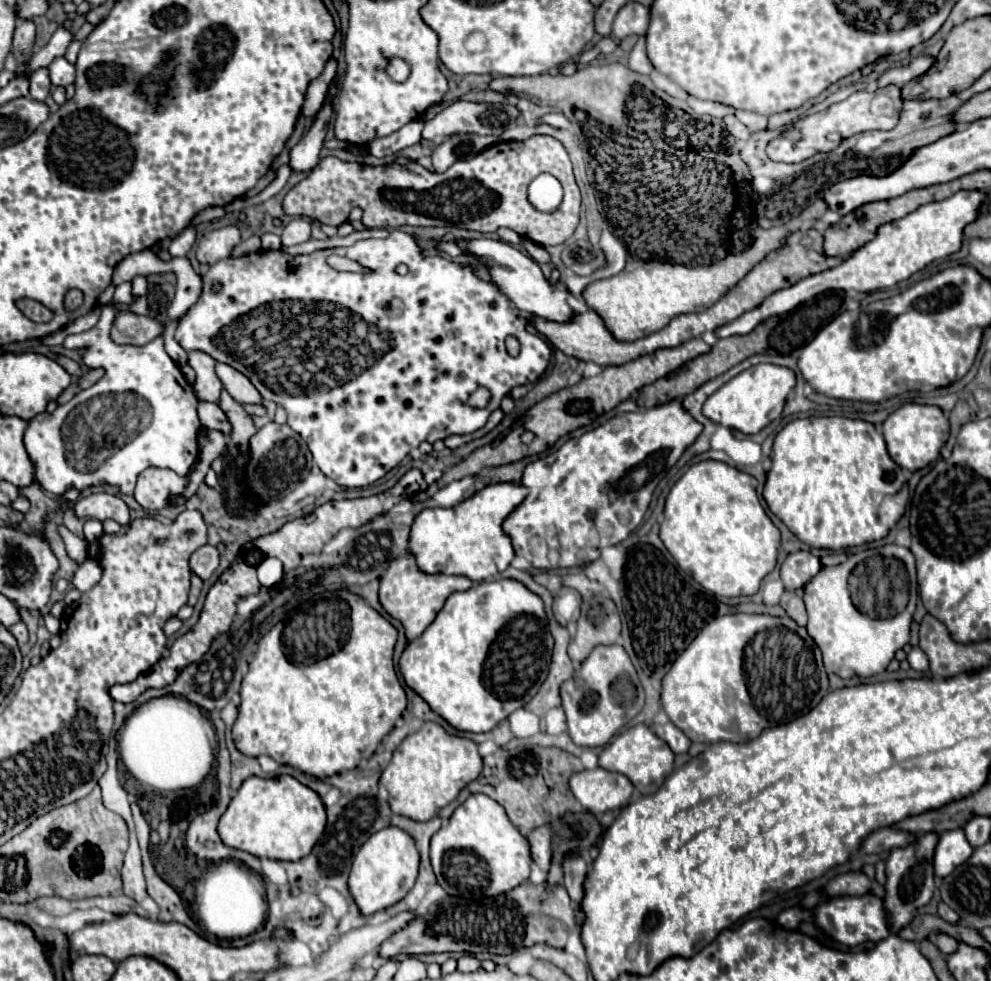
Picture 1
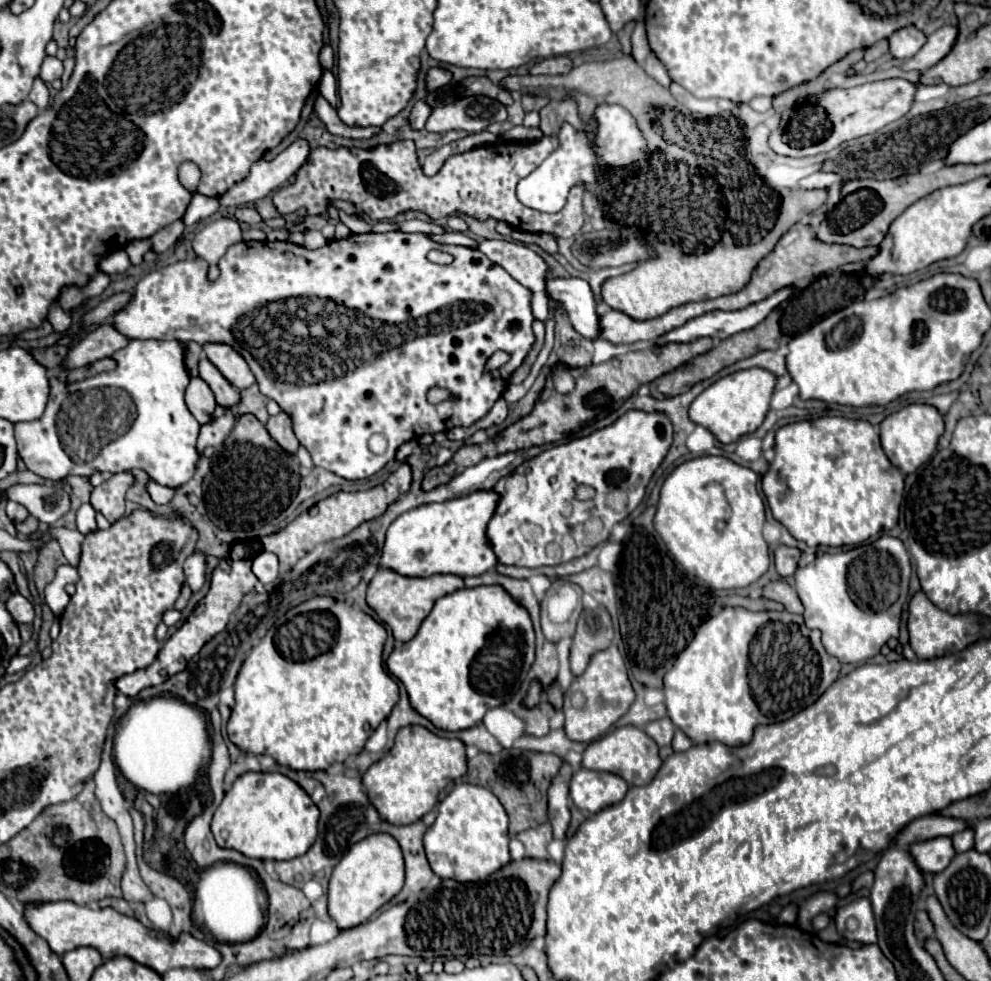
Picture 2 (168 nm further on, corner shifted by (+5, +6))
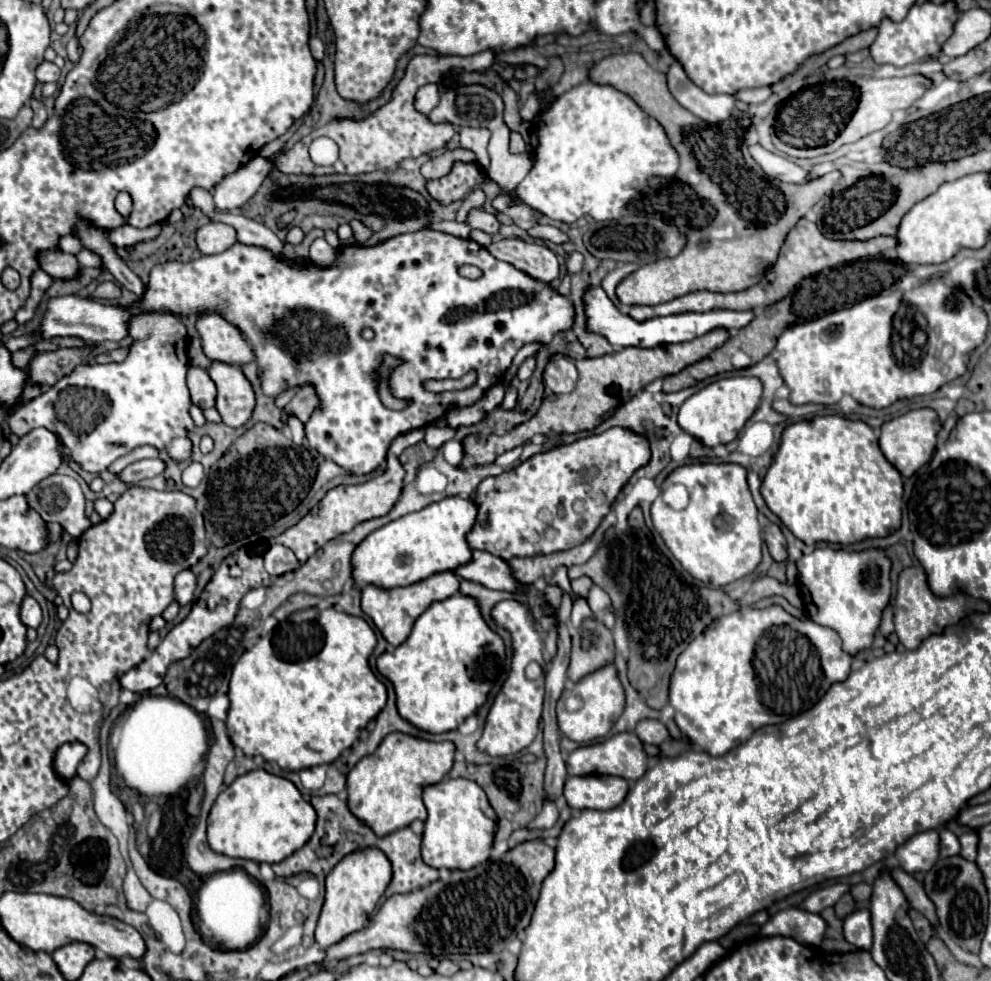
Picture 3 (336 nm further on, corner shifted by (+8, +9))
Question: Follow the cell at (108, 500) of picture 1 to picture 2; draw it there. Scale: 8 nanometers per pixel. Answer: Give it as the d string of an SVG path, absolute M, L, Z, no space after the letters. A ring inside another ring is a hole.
M117 473L91 491L89 503L95 507L95 511L103 513L109 523L115 523L125 515L125 491L131 483L133 477L129 473Z

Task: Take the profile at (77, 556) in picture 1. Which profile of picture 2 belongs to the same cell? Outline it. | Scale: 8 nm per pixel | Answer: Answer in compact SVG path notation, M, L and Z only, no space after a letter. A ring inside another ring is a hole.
M59 483L11 485L3 491L3 495L27 507L33 517L47 525L53 525L69 511L69 491Z

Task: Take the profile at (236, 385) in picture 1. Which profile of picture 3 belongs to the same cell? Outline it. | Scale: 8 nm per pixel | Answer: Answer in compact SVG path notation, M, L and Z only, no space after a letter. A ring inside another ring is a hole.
M206 312L198 316L196 330L202 338L204 352L210 360L238 366L254 360L252 348L242 338L240 330L226 318L222 318L218 312Z

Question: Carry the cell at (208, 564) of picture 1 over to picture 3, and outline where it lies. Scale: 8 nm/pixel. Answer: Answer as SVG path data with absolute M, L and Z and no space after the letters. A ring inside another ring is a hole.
M190 570L180 572L174 580L174 598L176 598L176 602L180 606L190 604L192 596L194 596L194 590L196 590L196 576Z

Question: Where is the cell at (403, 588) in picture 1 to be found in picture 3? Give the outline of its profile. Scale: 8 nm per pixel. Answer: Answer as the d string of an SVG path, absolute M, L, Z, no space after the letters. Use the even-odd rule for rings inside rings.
M438 572L438 574L432 574L430 578L426 578L422 582L416 582L416 584L404 586L404 588L392 588L392 590L382 590L378 586L368 584L362 588L362 612L372 618L372 622L382 632L382 636L386 638L388 644L400 646L410 636L416 618L432 602L446 600L446 598L458 594L458 590L460 590L460 582L452 572Z

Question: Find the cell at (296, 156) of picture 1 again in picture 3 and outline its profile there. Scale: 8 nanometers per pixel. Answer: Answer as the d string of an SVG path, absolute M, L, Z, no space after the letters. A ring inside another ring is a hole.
M262 156L252 158L248 166L228 174L220 184L216 184L214 188L216 208L222 212L240 208L256 194L256 190L270 172L272 172L272 164L266 158Z

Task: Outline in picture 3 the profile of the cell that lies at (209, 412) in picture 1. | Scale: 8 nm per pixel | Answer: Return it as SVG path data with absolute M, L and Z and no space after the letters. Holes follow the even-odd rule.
M190 366L190 370L188 370L188 388L190 388L192 402L196 406L200 406L202 410L214 406L216 386L214 386L212 378L208 376L208 372L204 368Z

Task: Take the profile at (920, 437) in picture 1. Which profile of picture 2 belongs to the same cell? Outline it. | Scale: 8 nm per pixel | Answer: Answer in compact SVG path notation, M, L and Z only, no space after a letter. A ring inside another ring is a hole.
M907 405L891 415L887 415L879 423L879 433L881 433L881 445L885 449L885 455L889 461L899 467L905 475L913 473L917 467L921 467L925 461L931 459L931 455L937 449L937 441L943 435L943 417L933 405Z

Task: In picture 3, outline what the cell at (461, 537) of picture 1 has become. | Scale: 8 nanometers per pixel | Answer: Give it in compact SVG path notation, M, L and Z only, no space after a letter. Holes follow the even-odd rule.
M458 496L444 498L440 502L434 502L418 512L410 512L398 520L392 520L378 528L376 532L368 534L358 546L356 552L352 552L352 580L356 586L360 582L366 584L376 584L378 588L398 588L398 586L408 586L420 580L426 580L432 574L454 570L466 562L472 560L472 550L466 542L466 534L472 528L476 520L476 504L472 500L462 500Z

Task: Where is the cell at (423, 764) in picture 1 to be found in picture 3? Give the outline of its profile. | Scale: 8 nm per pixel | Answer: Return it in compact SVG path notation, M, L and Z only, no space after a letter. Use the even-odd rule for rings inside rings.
M392 732L388 734L376 752L364 756L346 778L348 810L372 828L376 836L388 836L414 820L426 820L426 808L422 804L422 790L440 782L454 762L452 742L428 742L414 736Z

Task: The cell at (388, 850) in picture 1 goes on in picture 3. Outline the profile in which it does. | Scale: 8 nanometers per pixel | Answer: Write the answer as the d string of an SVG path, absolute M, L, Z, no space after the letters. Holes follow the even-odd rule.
M376 848L348 854L340 864L336 864L336 868L326 876L326 896L316 926L316 942L320 944L320 950L326 950L328 946L340 942L344 936L366 926L368 914L376 908L378 898L384 894L390 878L390 860Z

